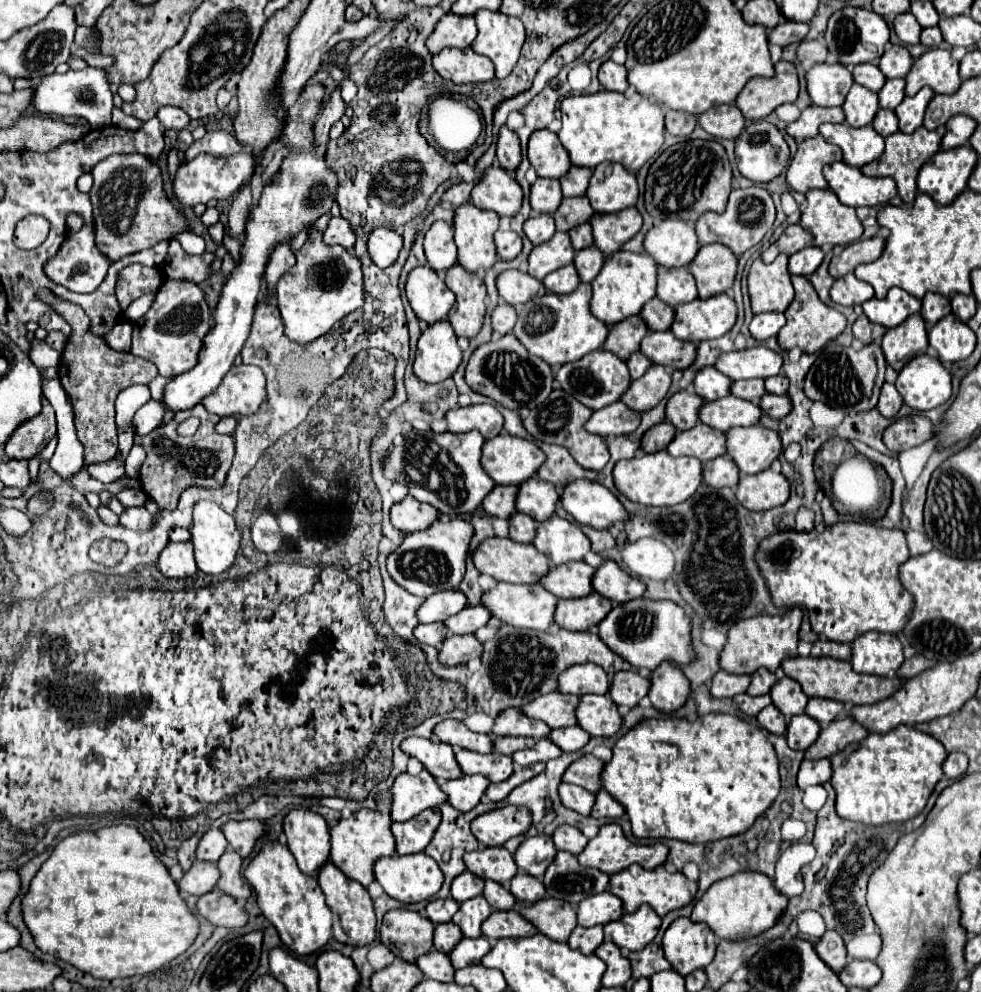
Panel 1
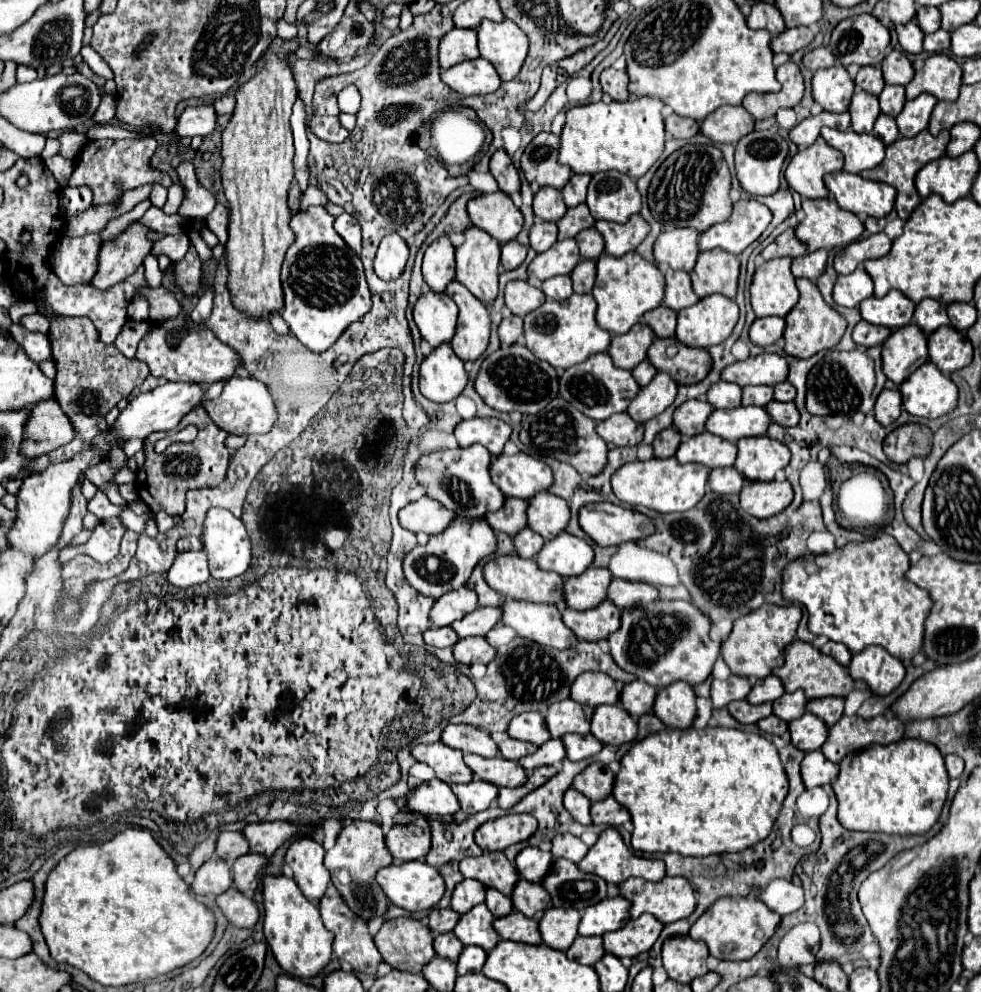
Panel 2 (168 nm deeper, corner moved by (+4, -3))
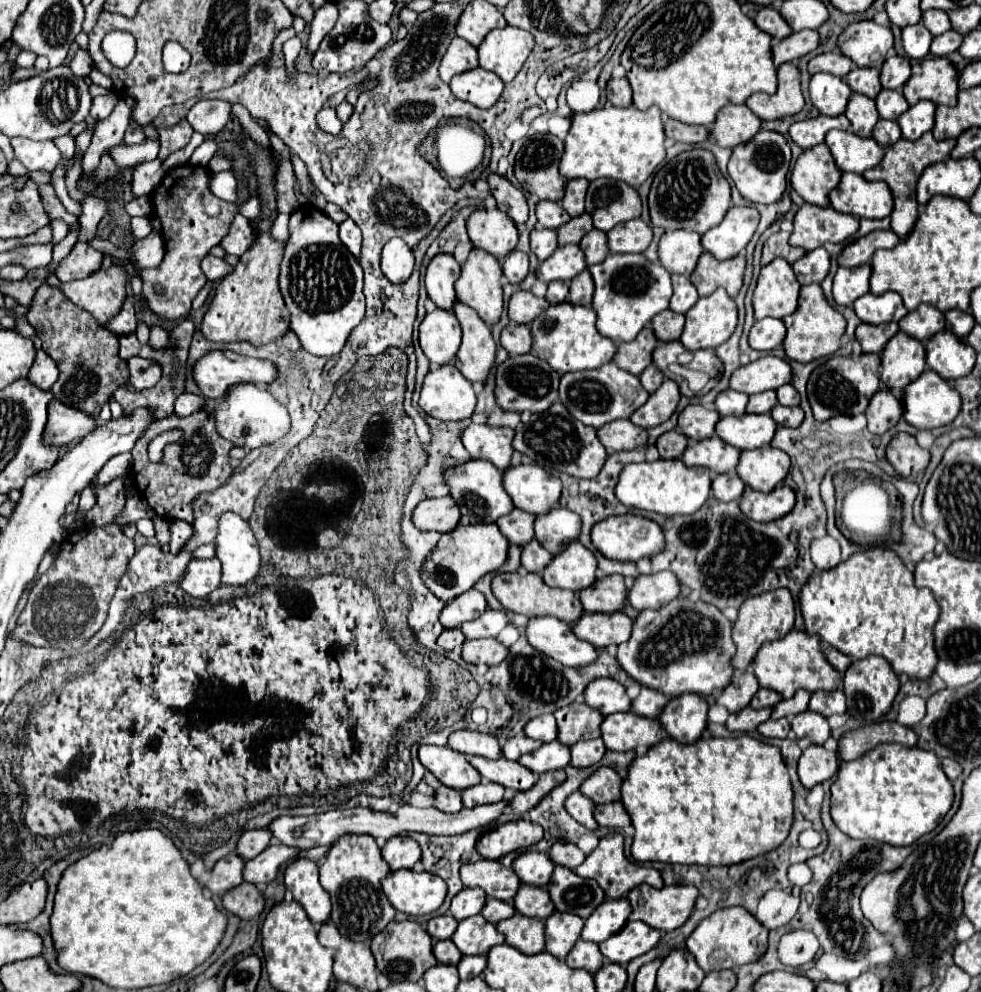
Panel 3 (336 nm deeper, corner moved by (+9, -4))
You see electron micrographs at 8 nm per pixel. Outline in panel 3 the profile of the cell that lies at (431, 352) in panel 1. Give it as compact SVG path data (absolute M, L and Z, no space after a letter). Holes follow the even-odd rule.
M445 364L439 370L431 370L425 376L419 406L429 414L445 422L467 420L473 416L477 394L473 384L461 376L453 364Z

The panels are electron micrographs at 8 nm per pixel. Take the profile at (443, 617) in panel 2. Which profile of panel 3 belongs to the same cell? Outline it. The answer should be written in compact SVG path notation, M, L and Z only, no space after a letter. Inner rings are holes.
M471 588L463 592L461 596L457 596L455 600L447 602L439 618L445 628L459 628L463 622L479 618L485 610L487 610L485 596L479 590Z

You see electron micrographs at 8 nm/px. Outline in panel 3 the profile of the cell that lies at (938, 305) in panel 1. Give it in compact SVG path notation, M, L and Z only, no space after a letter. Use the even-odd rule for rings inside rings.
M921 304L899 322L899 328L921 342L927 342L935 332L941 332L945 328L945 316L935 306Z

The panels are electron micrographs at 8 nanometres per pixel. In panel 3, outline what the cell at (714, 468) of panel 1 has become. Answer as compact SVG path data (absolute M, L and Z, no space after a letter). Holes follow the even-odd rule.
M727 472L727 474L719 474L713 478L713 484L711 484L711 492L717 500L721 502L731 502L731 500L739 500L741 494L745 490L745 484L743 480L735 474L735 472Z

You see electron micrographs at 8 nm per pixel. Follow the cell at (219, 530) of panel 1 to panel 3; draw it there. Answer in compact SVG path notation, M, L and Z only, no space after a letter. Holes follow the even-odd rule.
M225 512L219 520L217 558L223 566L223 584L243 586L261 572L261 552L247 520Z

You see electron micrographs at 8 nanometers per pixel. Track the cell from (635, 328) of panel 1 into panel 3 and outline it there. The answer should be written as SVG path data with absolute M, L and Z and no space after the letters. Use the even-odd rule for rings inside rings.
M647 326L647 328L643 328L643 332L639 332L637 340L633 340L631 344L619 344L619 348L613 356L613 362L619 368L623 368L635 376L641 376L641 372L653 362L651 354L653 354L657 342L659 340L653 334L651 326Z

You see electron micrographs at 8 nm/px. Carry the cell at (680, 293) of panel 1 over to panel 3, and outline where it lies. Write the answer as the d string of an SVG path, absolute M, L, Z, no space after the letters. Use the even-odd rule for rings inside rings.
M673 276L673 296L671 296L671 310L685 314L695 302L699 300L699 294L691 280L687 276Z

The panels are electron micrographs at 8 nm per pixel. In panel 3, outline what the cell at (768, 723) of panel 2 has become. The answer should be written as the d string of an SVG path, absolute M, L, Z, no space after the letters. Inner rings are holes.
M779 718L779 720L767 720L757 728L765 738L787 738L791 724L787 718Z

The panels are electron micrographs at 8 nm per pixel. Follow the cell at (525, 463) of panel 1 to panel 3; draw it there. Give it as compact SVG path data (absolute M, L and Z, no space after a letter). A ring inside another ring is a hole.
M537 464L511 466L503 486L519 510L535 516L547 514L561 498L561 480Z

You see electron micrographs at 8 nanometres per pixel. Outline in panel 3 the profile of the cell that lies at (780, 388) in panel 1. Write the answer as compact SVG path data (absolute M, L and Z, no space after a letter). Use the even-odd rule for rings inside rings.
M785 384L783 388L777 388L777 400L781 406L799 406L799 392L793 384Z

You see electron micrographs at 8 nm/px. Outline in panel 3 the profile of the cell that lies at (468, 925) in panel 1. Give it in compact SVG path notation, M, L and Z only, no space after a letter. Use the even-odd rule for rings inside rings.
M479 914L459 922L459 928L451 940L463 954L487 954L493 946L503 944L505 936L497 932L495 924L487 922Z

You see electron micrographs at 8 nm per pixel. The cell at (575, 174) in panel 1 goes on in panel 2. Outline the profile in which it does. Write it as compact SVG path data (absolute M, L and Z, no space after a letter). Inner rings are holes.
M572 175L570 181L564 185L562 195L564 195L564 203L566 207L576 207L580 203L586 201L586 187L590 183L588 175Z

